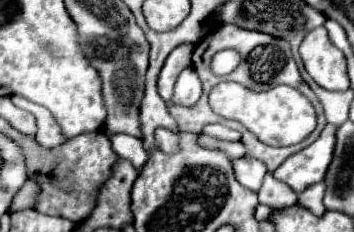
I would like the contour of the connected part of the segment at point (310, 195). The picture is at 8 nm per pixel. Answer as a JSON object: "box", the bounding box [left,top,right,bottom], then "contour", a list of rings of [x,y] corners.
{"box":[299,181,327,216],"contour":[[[325,181],[313,184],[311,188],[303,190],[303,194],[299,194],[299,204],[303,204],[305,208],[309,208],[311,212],[315,212],[317,216],[323,216],[325,206],[323,206],[321,198],[323,198],[323,192],[325,192],[326,188],[327,184]]]}

